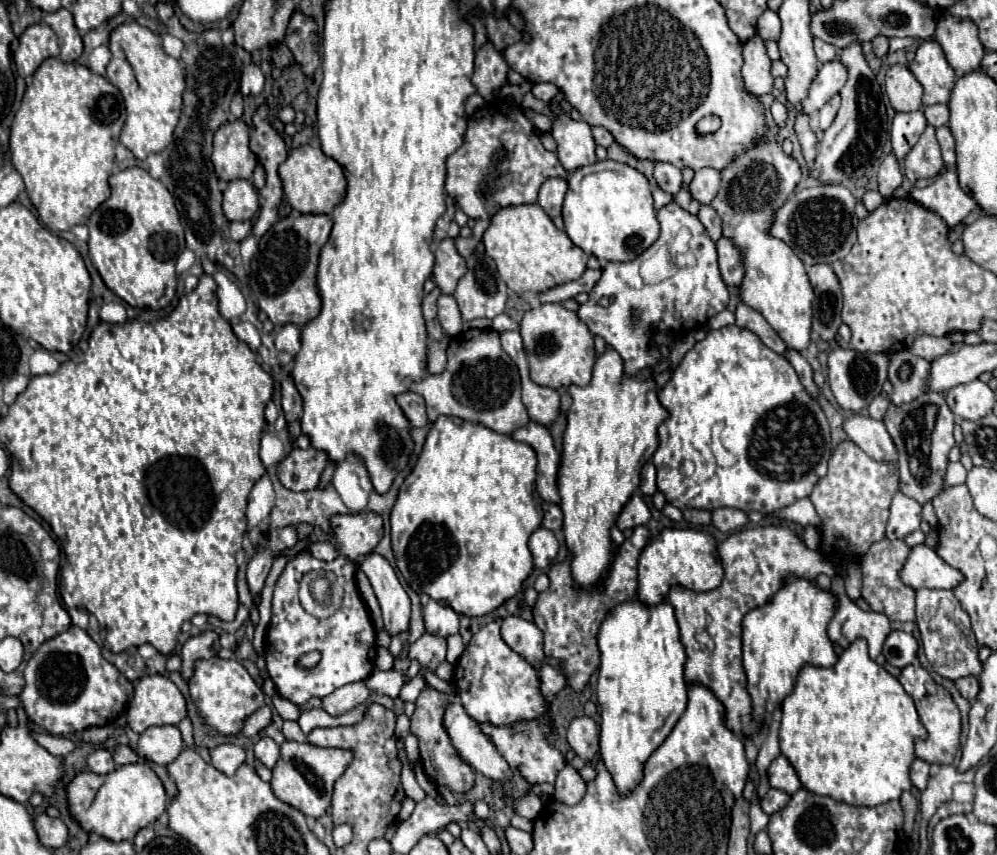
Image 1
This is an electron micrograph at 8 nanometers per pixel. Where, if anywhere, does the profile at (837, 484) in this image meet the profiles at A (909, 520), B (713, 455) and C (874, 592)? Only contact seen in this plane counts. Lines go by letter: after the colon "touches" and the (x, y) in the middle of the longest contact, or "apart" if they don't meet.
A: touches (889, 514)
B: touches (821, 476)
C: touches (871, 546)

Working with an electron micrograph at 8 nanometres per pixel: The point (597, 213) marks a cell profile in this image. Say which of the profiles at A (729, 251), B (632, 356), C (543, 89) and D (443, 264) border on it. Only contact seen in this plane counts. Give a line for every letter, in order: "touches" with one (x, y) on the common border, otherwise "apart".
A: apart
B: touches (646, 249)
C: apart
D: apart

